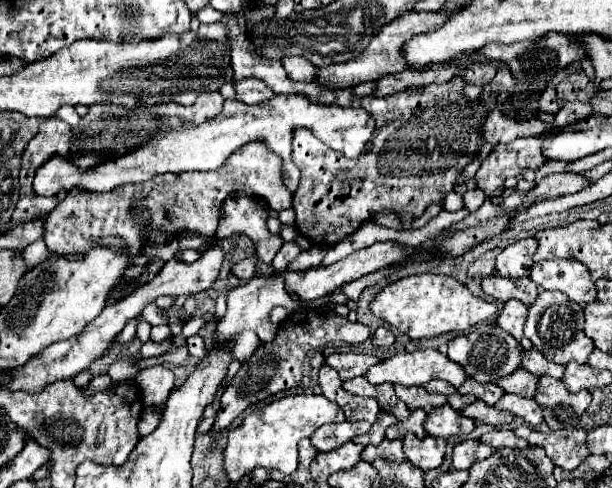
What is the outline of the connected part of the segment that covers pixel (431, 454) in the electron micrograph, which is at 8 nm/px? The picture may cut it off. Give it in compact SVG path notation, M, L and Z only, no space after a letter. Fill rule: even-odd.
M408 433L404 437L404 453L406 453L408 461L412 465L420 467L422 471L438 469L444 461L444 451L446 451L444 439L436 439L436 437L430 437L430 435L418 439L412 433Z

